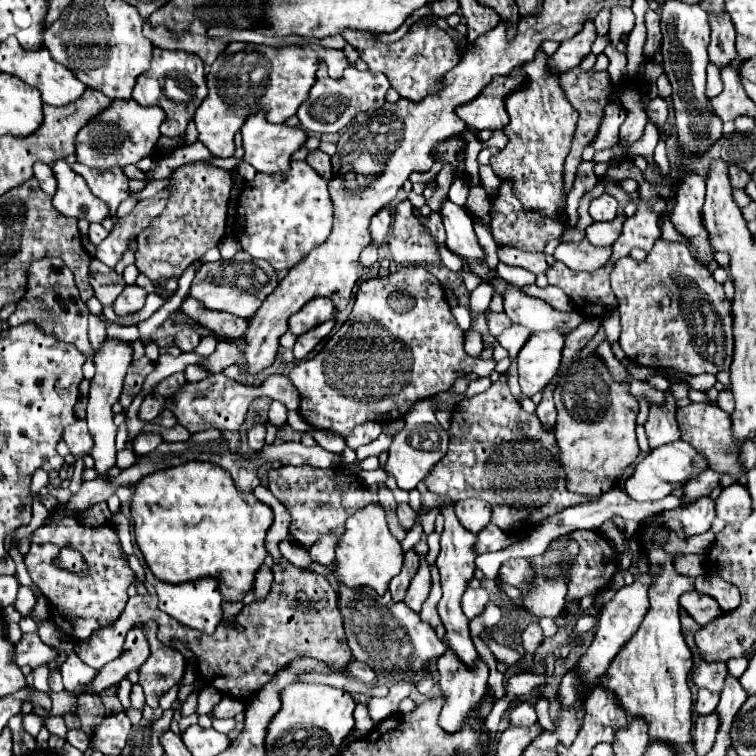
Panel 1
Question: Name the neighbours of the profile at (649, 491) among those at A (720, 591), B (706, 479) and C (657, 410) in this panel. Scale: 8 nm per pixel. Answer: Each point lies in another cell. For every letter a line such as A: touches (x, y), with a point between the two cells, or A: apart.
A: apart
B: touches (692, 477)
C: touches (665, 444)

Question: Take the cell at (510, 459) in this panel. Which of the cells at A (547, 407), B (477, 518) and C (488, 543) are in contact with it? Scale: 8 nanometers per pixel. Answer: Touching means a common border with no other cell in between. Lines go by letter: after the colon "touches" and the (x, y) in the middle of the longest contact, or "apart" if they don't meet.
A: touches (541, 422)
B: touches (490, 507)
C: touches (502, 529)

